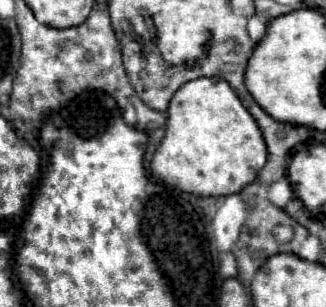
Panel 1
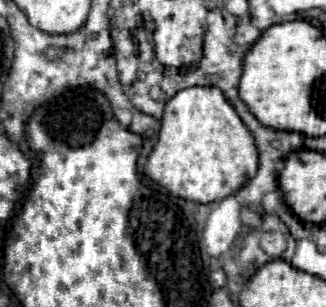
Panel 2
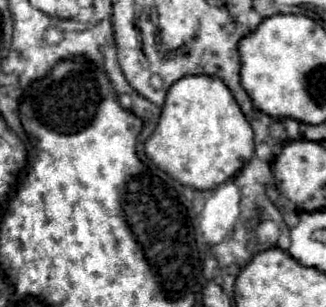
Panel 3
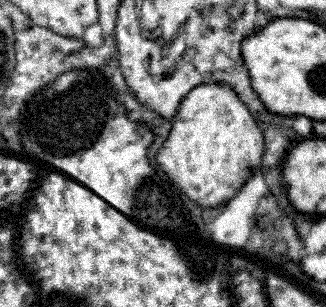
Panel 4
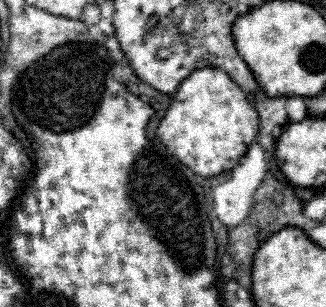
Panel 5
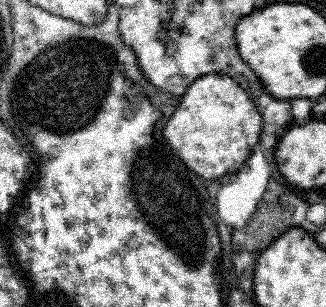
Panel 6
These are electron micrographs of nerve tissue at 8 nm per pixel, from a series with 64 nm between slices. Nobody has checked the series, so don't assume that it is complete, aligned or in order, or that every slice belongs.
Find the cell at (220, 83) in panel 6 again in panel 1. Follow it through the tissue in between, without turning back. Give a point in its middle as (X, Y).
(212, 147)

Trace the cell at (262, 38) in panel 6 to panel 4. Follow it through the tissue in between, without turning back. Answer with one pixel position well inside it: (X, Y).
(296, 68)

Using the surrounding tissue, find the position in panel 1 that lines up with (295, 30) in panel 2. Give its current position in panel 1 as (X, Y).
(301, 19)

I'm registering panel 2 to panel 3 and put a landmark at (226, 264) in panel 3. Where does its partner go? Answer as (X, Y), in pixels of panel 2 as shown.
(233, 274)

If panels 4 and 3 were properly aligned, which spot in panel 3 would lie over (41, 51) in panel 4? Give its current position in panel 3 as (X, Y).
(37, 31)

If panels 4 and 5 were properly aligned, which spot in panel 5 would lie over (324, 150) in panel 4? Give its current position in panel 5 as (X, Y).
(318, 132)

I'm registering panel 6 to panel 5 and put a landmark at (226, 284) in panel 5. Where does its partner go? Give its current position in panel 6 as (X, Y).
(228, 289)

